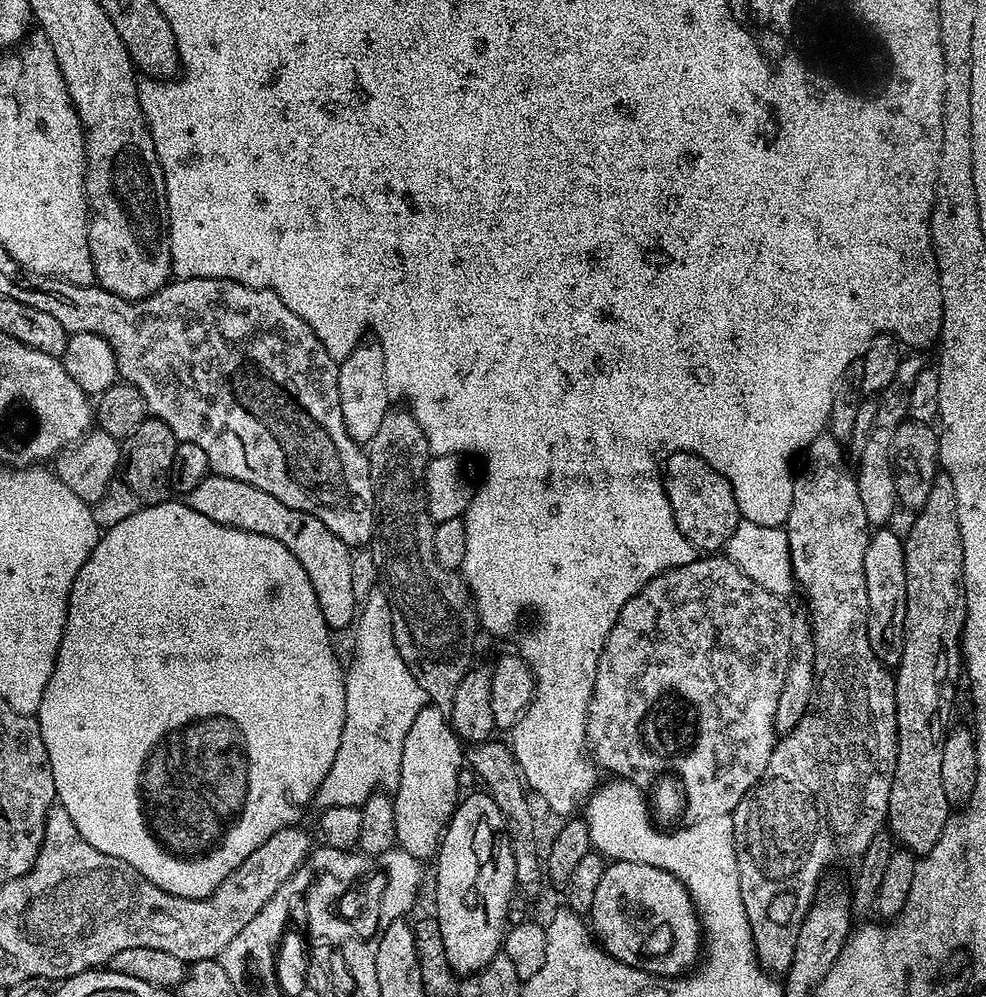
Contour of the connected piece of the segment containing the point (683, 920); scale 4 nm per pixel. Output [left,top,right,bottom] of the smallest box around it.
[591,858,702,976]

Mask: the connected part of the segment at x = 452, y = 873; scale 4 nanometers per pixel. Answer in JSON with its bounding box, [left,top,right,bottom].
[434,790,517,977]

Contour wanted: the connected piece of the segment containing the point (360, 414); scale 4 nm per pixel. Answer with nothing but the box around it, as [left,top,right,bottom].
[338,342,390,446]

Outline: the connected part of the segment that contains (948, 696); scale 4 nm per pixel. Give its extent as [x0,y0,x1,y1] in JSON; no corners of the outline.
[887,474,964,854]

